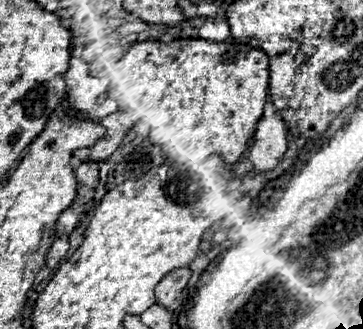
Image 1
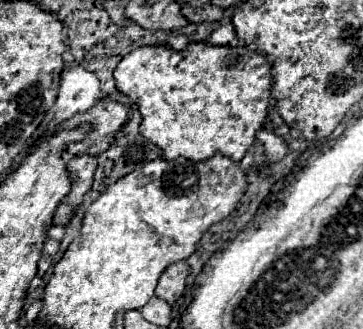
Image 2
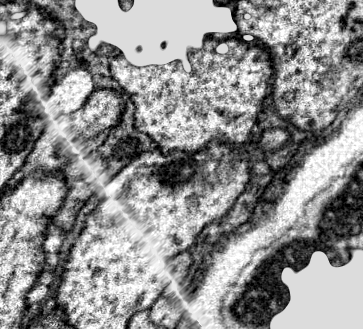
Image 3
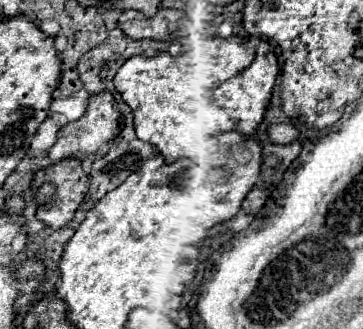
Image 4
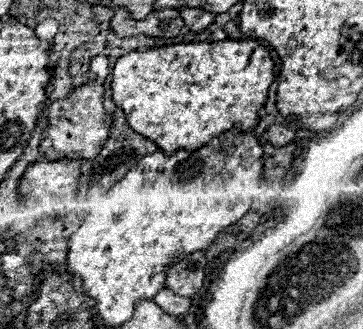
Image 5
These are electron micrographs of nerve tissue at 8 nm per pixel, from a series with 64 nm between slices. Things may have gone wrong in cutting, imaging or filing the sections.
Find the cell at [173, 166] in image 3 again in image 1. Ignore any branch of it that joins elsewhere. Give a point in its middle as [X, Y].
[148, 226]

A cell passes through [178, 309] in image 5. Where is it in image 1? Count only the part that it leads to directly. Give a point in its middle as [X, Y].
[160, 319]

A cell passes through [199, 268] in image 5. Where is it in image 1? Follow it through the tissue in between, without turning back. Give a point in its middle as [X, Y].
[170, 292]

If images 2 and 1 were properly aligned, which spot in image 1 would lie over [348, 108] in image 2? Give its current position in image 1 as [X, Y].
[345, 104]

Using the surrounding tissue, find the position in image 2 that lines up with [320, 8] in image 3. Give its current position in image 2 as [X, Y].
[324, 13]

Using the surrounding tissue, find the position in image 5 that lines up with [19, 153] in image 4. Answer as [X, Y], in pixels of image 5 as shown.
[15, 148]

